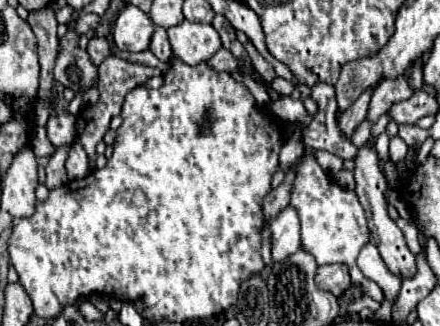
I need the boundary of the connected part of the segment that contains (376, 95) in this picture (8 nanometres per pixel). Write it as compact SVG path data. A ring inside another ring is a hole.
M403 76L397 78L397 80L383 80L373 90L371 104L369 104L369 110L367 110L367 120L371 124L375 124L379 116L383 116L383 114L389 112L391 104L403 102L403 100L407 100L411 96L413 96L413 90L411 90L409 82Z

